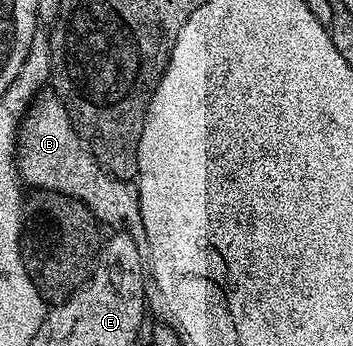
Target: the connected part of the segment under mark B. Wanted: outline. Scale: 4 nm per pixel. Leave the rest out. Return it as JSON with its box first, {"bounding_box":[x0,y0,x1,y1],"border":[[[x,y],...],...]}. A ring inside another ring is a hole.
{"bounding_box":[16,90,140,230],"border":[[[44,90],[39,93],[38,99],[28,110],[28,115],[20,123],[18,133],[18,147],[16,149],[16,162],[18,171],[25,185],[33,184],[31,187],[45,192],[61,192],[64,196],[73,196],[80,200],[96,217],[101,225],[104,224],[129,224],[136,230],[140,228],[140,194],[129,181],[118,180],[109,176],[100,167],[95,158],[88,153],[84,143],[78,138],[74,126],[70,122],[70,114],[66,106],[60,101],[55,91]]]}

